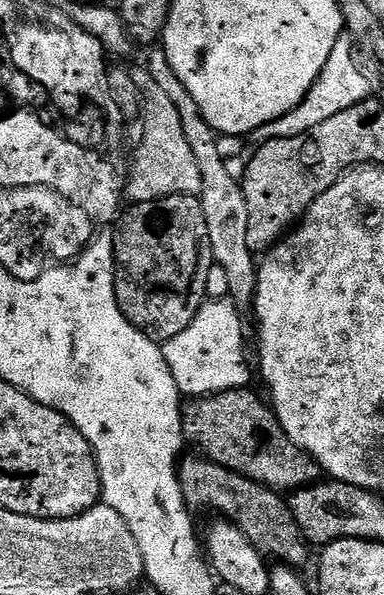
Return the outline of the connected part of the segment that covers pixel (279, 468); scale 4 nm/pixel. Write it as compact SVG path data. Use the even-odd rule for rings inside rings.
M242 388L186 401L181 415L182 431L204 457L270 490L292 492L318 481L323 474L321 467L283 432L272 405L262 398L253 388Z

